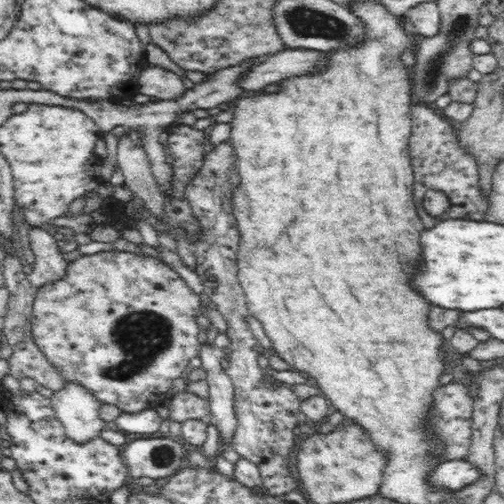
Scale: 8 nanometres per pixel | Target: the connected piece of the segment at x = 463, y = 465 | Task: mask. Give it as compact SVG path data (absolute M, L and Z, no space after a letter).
M468 459L442 461L430 474L428 483L434 489L450 489L460 491L474 480L480 478L478 467L472 465Z

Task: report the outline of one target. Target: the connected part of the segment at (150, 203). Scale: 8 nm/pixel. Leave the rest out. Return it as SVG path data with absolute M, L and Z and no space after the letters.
M128 133L118 142L117 160L125 176L125 184L132 190L144 207L162 220L164 218L164 197L152 175L151 164L142 147L136 146Z

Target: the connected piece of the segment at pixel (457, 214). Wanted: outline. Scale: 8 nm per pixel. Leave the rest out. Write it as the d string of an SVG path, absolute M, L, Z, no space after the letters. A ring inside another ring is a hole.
M417 105L410 106L412 133L408 142L408 154L413 166L414 184L413 194L420 218L424 218L424 228L432 228L440 222L440 218L426 216L423 208L425 194L432 191L442 191L448 195L451 208L444 215L448 220L482 221L490 207L489 195L481 194L478 178L478 165L470 153L465 152L454 136L454 128L441 112L433 107Z

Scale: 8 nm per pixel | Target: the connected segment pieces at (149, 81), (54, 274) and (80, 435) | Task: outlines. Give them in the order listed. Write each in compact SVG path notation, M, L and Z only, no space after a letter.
M146 65L138 78L139 92L160 101L180 99L186 91L177 74L160 67Z
M41 227L32 228L29 232L29 244L35 256L35 264L33 272L27 278L36 289L66 276L69 262L59 249L61 243L53 235L54 233Z
M66 381L64 387L54 391L49 399L70 439L85 443L103 435L105 422L98 413L102 403L92 395L92 391L74 381Z

